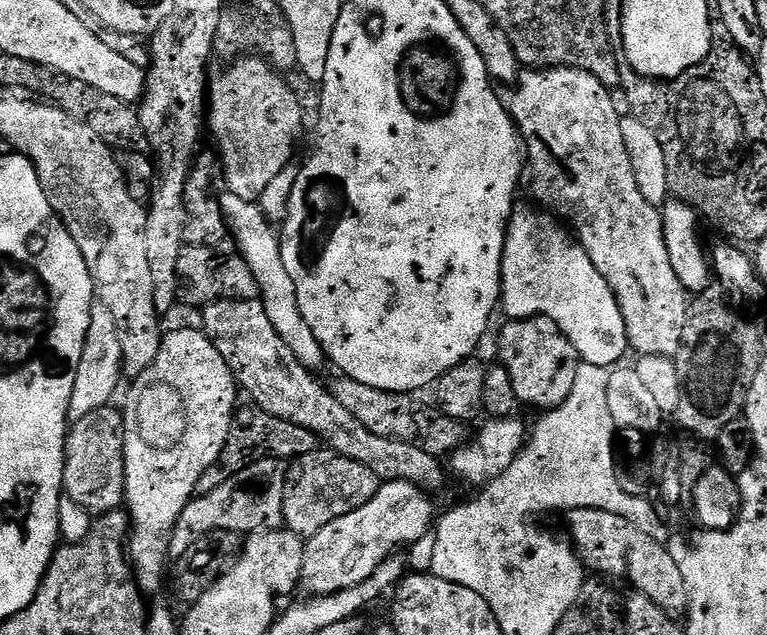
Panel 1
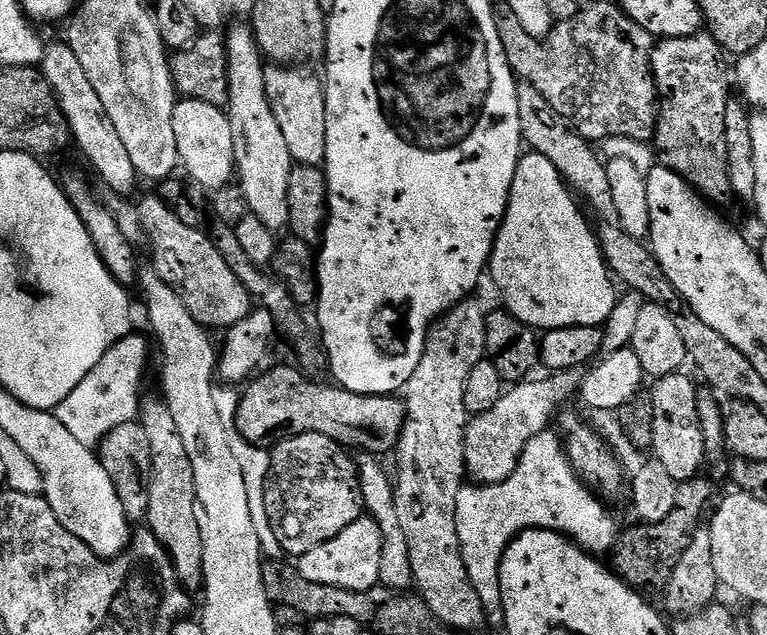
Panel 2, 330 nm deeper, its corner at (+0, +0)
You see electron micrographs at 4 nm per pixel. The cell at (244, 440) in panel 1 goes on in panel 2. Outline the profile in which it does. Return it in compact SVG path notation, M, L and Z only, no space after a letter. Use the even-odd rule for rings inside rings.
M288 364L263 372L251 381L253 384L248 389L240 392L234 428L238 434L240 431L239 437L245 443L272 446L291 436L313 432L326 434L349 450L364 448L360 450L381 454L391 453L399 442L404 421L408 418L405 401L399 395L367 396L348 392L332 382L319 384L316 381L319 379Z

